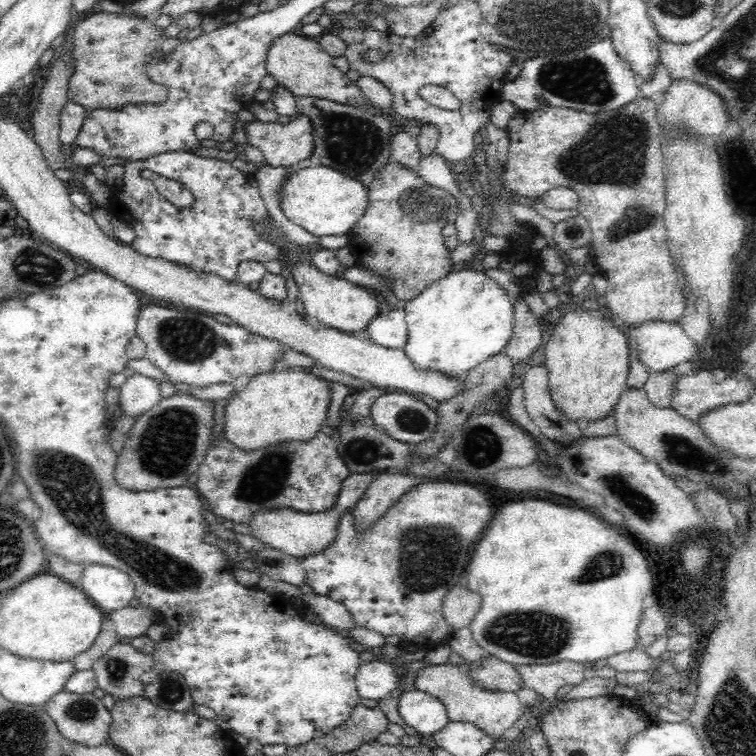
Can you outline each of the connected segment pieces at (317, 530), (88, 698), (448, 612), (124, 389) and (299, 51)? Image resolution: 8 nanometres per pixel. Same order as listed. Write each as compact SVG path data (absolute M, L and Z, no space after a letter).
M352 473L344 482L336 504L324 512L306 513L298 512L291 508L258 512L252 518L250 524L253 530L252 536L256 540L262 541L265 547L278 549L296 559L304 559L321 554L335 544L336 536L338 536L336 532L338 532L338 524L340 524L342 516L349 514L349 510L367 492L372 482L373 477L370 473Z
M58 692L51 700L45 702L44 709L57 726L62 738L76 742L80 746L92 748L108 742L108 731L111 723L109 711L102 705L102 701L92 693L84 695Z
M456 584L444 595L441 613L451 630L456 631L469 627L480 607L479 594L468 590L464 584Z
M133 373L118 388L118 406L126 418L136 419L149 412L161 401L158 381Z
M288 32L288 34L284 34L272 42L266 60L267 72L279 85L288 87L298 97L323 98L356 108L372 107L373 104L370 103L370 99L364 96L364 92L360 90L360 85L338 70L332 59L333 56L324 51L316 39Z

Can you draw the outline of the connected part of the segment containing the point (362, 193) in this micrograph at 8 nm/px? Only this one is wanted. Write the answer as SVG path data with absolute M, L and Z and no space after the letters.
M310 164L292 171L277 191L284 217L290 223L319 237L349 235L350 230L363 216L367 205L366 186L320 164Z

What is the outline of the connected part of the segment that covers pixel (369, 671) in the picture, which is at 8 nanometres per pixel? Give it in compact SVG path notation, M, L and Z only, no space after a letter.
M373 660L362 663L355 680L358 697L364 700L381 701L394 695L397 688L397 677L392 663L382 660Z

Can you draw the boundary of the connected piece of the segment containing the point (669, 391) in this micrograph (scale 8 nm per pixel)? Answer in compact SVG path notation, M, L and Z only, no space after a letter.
M675 367L660 372L649 373L648 380L643 388L648 393L651 404L658 406L658 408L672 407L676 380L678 380L678 374Z

